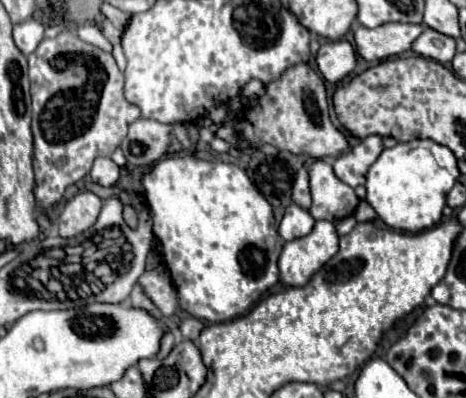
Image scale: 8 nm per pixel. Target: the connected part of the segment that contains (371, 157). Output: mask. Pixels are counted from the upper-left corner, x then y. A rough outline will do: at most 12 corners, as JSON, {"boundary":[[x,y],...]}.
{"boundary":[[371,135],[333,161],[333,171],[351,187],[365,173],[383,151]]}

